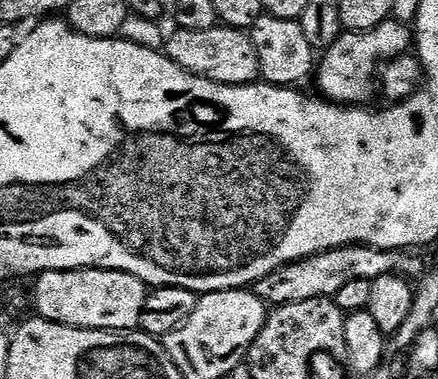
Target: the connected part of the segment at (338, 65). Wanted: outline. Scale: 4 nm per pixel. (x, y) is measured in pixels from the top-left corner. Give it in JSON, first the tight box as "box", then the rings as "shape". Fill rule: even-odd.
{"box":[314,21,414,105],"shape":[[[389,21],[378,25],[372,31],[363,33],[341,33],[334,41],[334,45],[327,48],[323,52],[324,60],[319,60],[318,70],[315,72],[314,80],[320,86],[319,94],[323,98],[341,105],[364,105],[369,101],[368,98],[372,95],[372,87],[374,91],[374,84],[378,79],[378,68],[385,61],[392,59],[395,55],[403,55],[413,46],[414,35],[411,30],[408,31],[400,23]]]}

